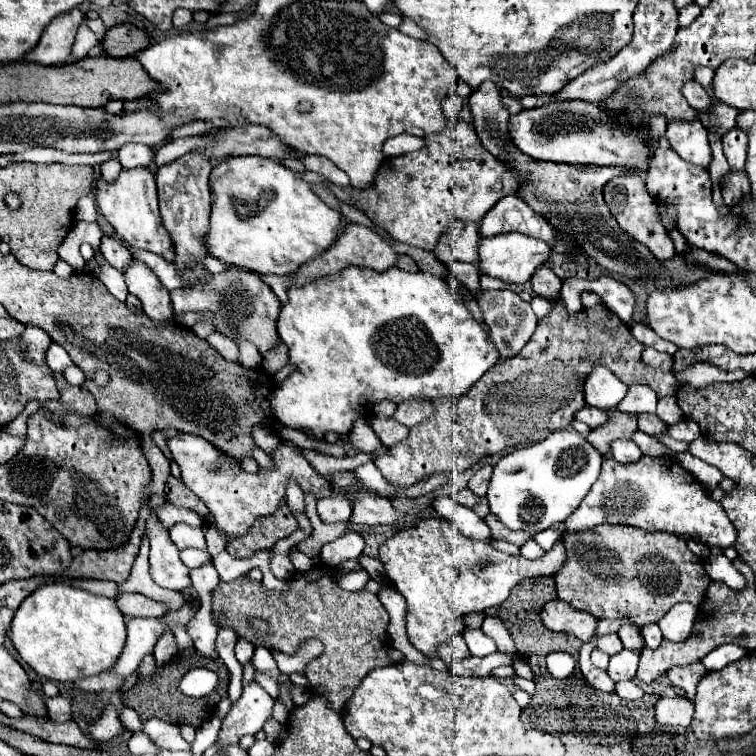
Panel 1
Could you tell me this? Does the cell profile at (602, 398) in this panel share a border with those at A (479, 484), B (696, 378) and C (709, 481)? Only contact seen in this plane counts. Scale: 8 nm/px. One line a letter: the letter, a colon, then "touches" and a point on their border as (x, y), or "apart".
A: apart
B: apart
C: apart

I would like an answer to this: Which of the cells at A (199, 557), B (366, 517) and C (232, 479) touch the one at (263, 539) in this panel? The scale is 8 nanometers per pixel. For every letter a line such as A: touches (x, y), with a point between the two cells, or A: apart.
A: apart
B: apart
C: touches (252, 526)

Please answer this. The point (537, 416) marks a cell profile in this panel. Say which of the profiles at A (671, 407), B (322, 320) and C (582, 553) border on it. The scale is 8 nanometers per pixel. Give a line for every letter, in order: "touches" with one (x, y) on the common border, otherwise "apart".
A: touches (666, 396)
B: touches (468, 390)
C: apart

